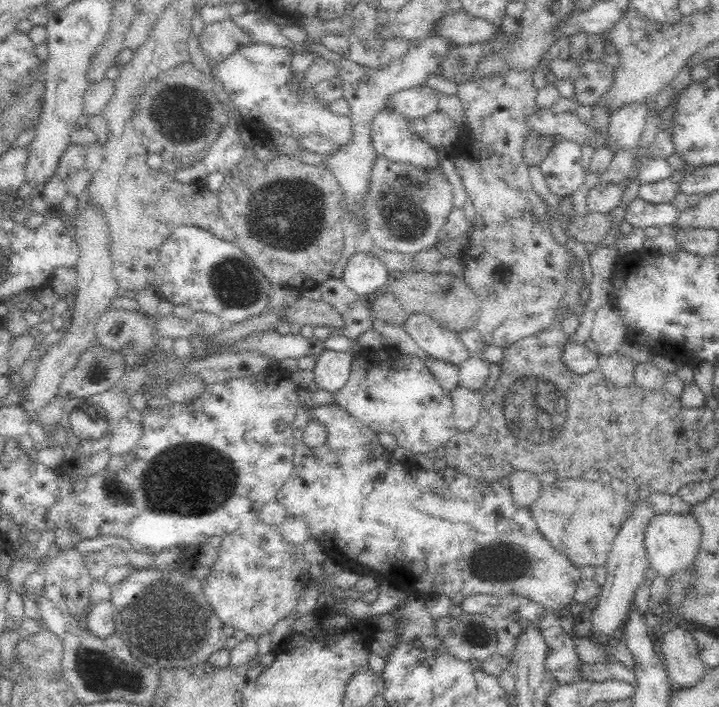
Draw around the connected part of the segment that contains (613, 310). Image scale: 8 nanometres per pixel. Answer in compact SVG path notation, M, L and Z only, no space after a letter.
M612 302L604 304L594 313L591 339L598 343L598 354L607 355L624 342L625 325L620 311Z

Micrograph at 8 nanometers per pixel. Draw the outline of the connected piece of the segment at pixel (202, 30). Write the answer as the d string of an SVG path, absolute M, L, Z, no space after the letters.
M232 19L197 24L195 36L204 58L212 65L218 65L230 59L240 48L255 44L248 33Z

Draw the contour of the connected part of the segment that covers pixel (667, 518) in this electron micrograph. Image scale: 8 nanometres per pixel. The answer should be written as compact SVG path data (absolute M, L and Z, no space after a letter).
M661 513L650 520L645 533L647 558L652 569L664 578L680 573L694 564L701 546L701 527L690 513Z

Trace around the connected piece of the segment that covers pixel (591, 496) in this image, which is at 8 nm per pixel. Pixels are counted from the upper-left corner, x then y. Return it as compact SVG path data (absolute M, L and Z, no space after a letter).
M558 478L541 490L529 510L544 538L578 568L605 565L620 524L633 507L623 488L612 482L602 484L600 480Z

